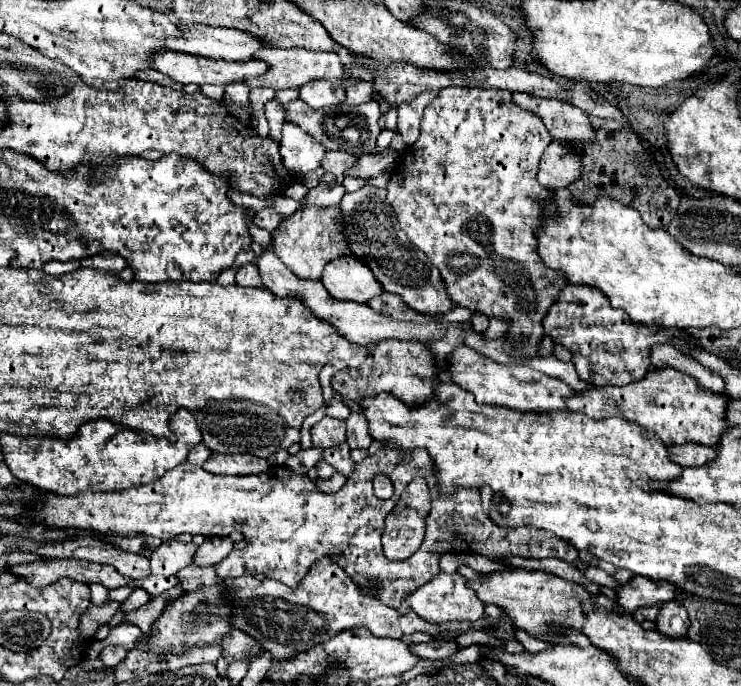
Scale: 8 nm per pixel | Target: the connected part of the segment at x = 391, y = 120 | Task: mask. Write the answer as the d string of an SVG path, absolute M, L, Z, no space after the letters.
M391 107L385 115L381 115L381 119L379 119L379 125L383 127L383 129L397 129L397 109L395 107Z

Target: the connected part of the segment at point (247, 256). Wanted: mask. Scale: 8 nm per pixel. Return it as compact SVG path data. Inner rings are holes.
M247 249L247 251L242 251L241 253L239 253L239 255L237 255L237 257L235 258L233 267L231 267L231 269L226 270L226 272L229 271L229 273L223 273L223 276L220 275L220 278L219 278L220 283L224 284L223 280L226 280L225 279L225 277L226 277L227 281L228 281L227 285L235 284L235 281L233 281L234 280L234 272L237 272L237 270L240 267L242 267L243 265L245 265L247 263L251 263L253 260L255 260L255 254L251 249ZM228 274L229 274L229 276L228 276Z

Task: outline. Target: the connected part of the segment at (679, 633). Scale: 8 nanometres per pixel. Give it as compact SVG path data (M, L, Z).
M679 601L661 605L659 617L657 617L657 631L661 635L671 637L671 639L687 637L687 627L689 627L687 611L683 609L683 605Z

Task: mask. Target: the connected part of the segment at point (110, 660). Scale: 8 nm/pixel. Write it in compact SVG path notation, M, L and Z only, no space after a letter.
M105 647L99 655L99 659L107 665L107 667L115 667L119 665L127 655L127 649L125 647Z

